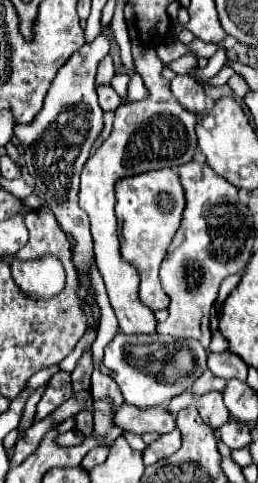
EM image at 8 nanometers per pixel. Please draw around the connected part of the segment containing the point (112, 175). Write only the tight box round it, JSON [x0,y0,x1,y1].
[78,40,198,334]

